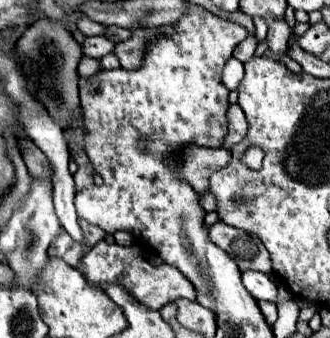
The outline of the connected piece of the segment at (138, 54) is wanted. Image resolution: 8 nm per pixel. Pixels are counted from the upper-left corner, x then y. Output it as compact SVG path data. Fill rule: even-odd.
M161 26L157 30L145 30L145 28L137 28L133 30L133 36L125 42L119 42L113 50L113 54L119 58L121 68L125 70L135 70L141 66L143 60L143 48L147 38L153 36L153 32L163 32L163 34L171 34L171 26Z

